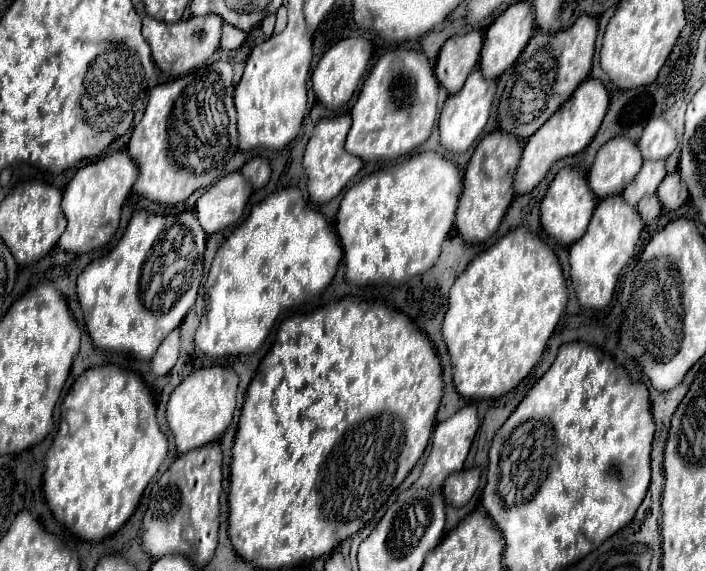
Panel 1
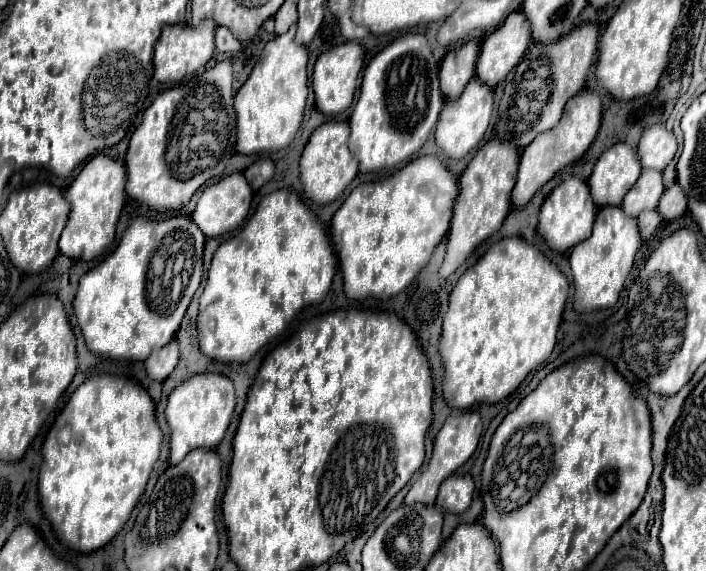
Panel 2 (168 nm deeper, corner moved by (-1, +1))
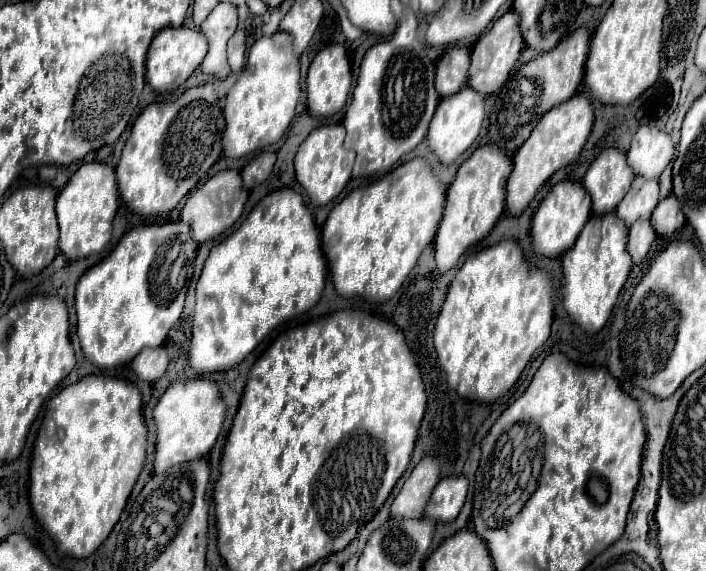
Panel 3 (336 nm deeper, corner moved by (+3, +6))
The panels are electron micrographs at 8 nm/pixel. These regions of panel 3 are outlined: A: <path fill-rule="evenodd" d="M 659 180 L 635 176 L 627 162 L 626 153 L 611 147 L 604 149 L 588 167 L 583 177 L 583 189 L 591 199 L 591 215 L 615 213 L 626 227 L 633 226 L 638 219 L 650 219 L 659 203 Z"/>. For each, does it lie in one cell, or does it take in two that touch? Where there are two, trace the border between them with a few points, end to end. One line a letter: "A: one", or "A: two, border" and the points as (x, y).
A: two, border (635, 176), (617, 204), (615, 212)

